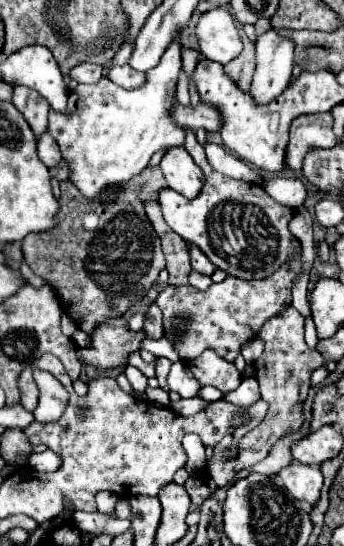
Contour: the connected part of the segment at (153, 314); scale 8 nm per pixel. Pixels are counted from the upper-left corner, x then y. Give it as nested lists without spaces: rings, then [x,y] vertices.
[[[156,303],[150,305],[146,311],[146,321],[144,321],[144,333],[150,339],[160,339],[162,337],[162,313]]]

